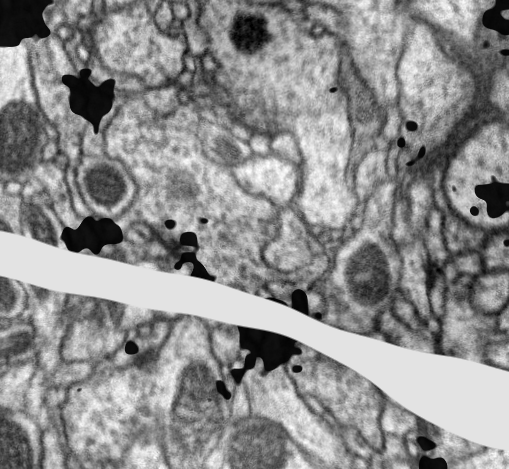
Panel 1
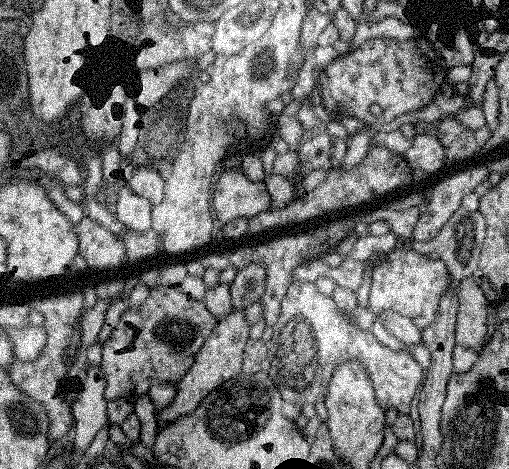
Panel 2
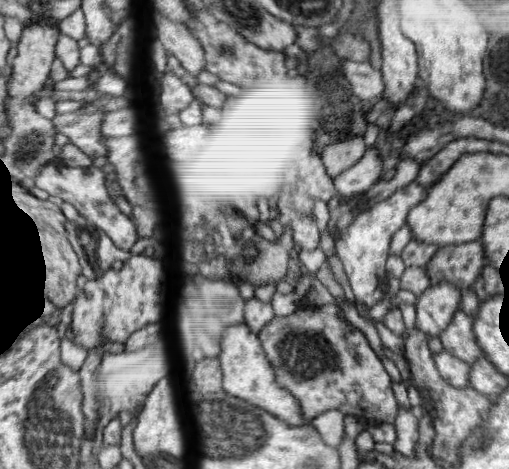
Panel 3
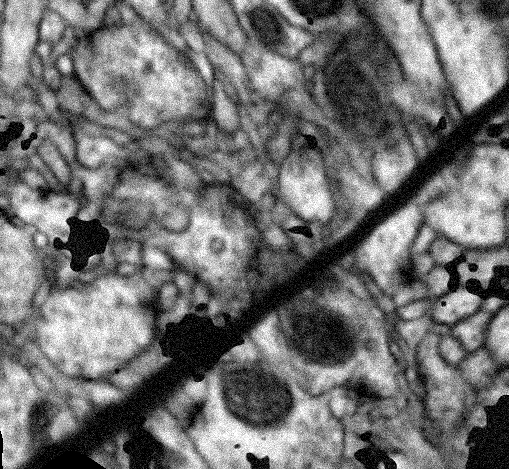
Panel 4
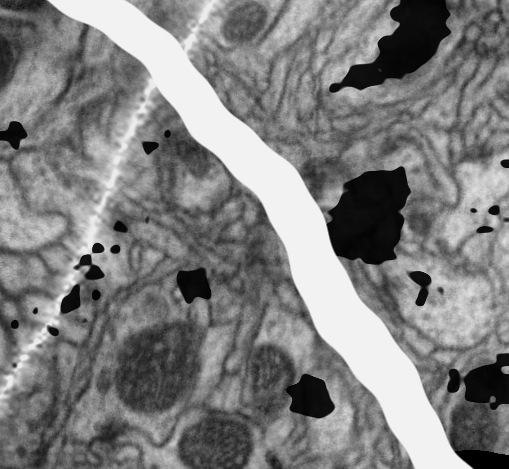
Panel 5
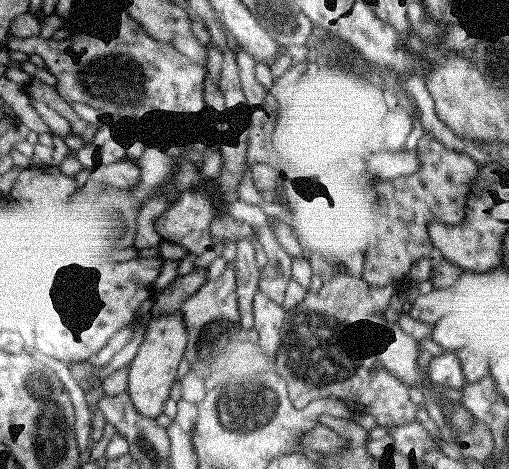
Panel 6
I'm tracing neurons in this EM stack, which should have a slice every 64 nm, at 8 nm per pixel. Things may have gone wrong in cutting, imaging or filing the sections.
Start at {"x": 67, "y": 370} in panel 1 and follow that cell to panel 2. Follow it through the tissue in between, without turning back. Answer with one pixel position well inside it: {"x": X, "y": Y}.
{"x": 406, "y": 333}

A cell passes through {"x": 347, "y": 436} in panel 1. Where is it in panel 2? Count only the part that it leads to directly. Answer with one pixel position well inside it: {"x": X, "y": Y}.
{"x": 116, "y": 412}

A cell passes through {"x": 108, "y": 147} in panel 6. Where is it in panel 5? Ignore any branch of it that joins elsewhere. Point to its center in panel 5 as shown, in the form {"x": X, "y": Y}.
{"x": 441, "y": 176}

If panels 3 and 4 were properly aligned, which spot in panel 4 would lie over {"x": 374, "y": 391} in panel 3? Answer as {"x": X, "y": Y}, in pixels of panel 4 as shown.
{"x": 376, "y": 370}

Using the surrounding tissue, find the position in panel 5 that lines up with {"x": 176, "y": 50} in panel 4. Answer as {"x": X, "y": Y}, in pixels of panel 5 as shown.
{"x": 348, "y": 41}

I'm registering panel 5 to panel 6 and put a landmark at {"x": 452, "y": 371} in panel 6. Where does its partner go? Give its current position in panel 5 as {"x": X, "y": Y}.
{"x": 33, "y": 376}

